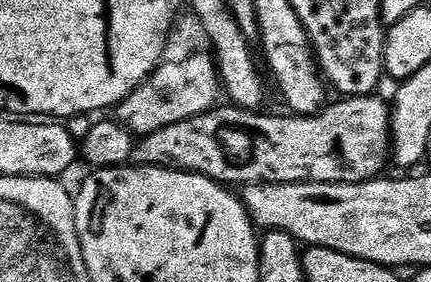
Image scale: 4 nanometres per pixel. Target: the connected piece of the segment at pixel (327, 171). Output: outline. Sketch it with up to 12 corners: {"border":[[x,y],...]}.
{"border":[[218,107],[136,141],[137,166],[222,186],[376,181],[391,108]]}

